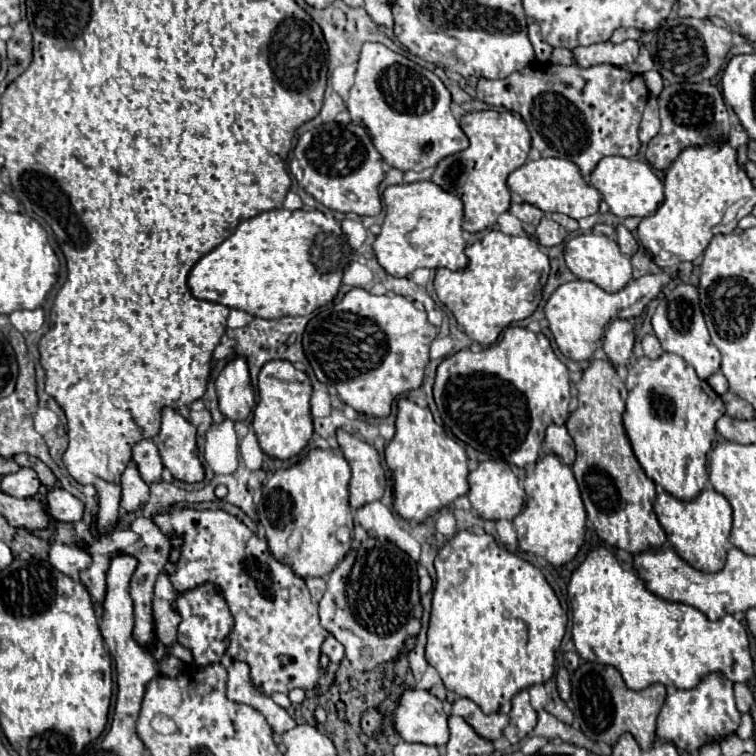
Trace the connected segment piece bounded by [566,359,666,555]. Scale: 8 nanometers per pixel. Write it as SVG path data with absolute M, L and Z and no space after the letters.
M592 359L590 367L584 369L582 379L576 383L576 389L578 409L566 421L568 433L576 445L572 471L582 493L586 515L594 523L598 537L608 545L626 549L634 555L650 547L664 547L666 533L652 509L656 499L654 481L648 479L640 467L622 425L626 407L622 395L626 393L624 381L608 359Z

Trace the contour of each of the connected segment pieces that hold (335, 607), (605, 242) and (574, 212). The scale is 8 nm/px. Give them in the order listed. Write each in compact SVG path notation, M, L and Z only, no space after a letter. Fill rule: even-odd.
M368 539L358 549L350 549L348 555L338 563L338 567L330 573L326 583L326 593L320 599L320 623L322 627L336 637L346 649L346 659L352 663L356 671L372 671L376 665L394 659L404 645L404 641L412 635L418 635L422 623L422 603L418 593L418 575L416 561L400 551L390 541Z
M582 233L572 237L566 247L564 247L564 259L566 267L584 281L592 281L598 287L602 287L608 293L620 291L630 279L632 279L632 265L626 255L620 253L618 243L606 235L596 235L596 233Z
M542 157L536 161L528 161L508 175L508 189L512 193L518 193L526 203L542 209L544 213L556 211L572 219L594 215L598 213L598 205L600 205L600 193L584 181L580 169L568 159L556 159L556 157L544 159Z

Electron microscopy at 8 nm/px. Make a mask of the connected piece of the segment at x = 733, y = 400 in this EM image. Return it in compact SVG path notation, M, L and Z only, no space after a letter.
M726 391L722 395L722 401L726 405L726 413L730 417L736 417L736 419L752 419L754 417L754 407L750 403L746 403L744 399L740 399L738 395Z

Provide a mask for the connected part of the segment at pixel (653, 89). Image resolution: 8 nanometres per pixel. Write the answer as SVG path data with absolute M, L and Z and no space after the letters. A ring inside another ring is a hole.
M650 69L650 71L642 73L642 77L644 77L644 81L646 81L646 87L648 87L650 95L658 97L660 91L662 91L662 77L660 77L660 73L658 73L656 69Z

